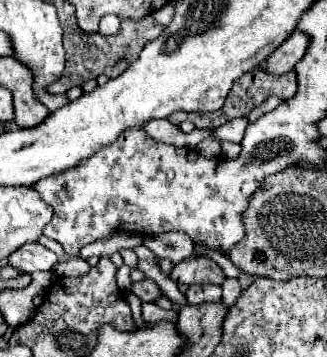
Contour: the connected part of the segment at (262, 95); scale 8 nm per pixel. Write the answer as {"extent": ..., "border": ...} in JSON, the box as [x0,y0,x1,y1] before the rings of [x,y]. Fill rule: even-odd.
{"extent":[195,69,297,129],"border":[[[263,69],[245,73],[229,91],[225,107],[211,115],[203,115],[203,123],[195,123],[197,129],[215,129],[231,119],[247,117],[253,107],[267,101],[271,95],[291,99],[297,91],[297,75],[289,71],[285,75],[269,75]],[[209,121],[209,123],[205,123]]]}

